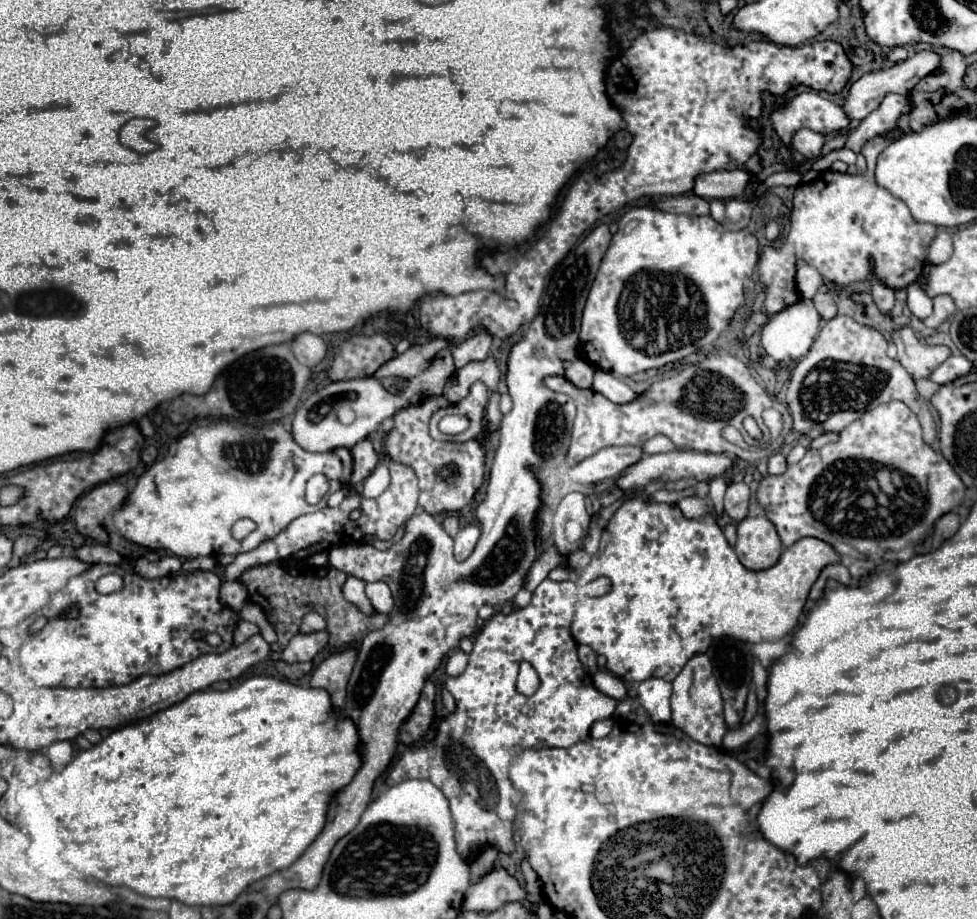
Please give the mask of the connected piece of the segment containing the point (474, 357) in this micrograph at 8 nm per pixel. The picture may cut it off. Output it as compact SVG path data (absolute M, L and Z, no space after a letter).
M478 333L478 335L472 335L472 337L464 339L462 343L458 343L454 347L456 369L462 369L464 365L468 365L472 361L484 361L488 357L490 345L492 345L492 337L488 333Z

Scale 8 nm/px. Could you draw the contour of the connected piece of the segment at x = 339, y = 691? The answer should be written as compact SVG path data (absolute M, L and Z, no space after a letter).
M344 649L340 653L330 653L324 657L318 665L318 669L312 671L310 685L312 687L322 687L330 693L334 707L342 707L344 695L346 695L346 685L352 675L352 667L356 665L356 649Z

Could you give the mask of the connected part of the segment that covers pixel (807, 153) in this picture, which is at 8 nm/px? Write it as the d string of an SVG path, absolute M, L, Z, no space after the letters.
M800 129L792 139L792 147L808 159L818 159L818 157L822 157L824 135L814 133L810 129Z

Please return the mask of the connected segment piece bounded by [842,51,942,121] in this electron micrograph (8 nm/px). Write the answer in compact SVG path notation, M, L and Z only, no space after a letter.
M920 51L920 53L916 53L914 57L906 59L904 63L898 63L898 65L894 65L894 67L890 67L890 69L866 73L862 79L858 79L856 83L852 83L850 93L848 93L846 101L842 103L844 111L850 115L852 121L862 121L862 119L866 119L876 107L880 107L884 95L888 95L888 93L908 95L908 91L910 91L924 75L928 75L928 73L932 73L932 71L938 69L940 59L942 59L942 57L940 57L938 53L934 53L934 51Z

